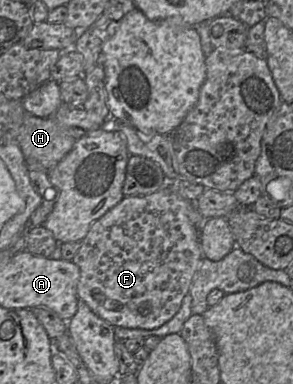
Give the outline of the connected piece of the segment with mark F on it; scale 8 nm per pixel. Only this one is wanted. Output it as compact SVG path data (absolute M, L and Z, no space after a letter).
M166 184L160 190L149 195L124 196L116 206L90 226L87 235L81 241L78 252L72 259L80 269L80 277L77 286L78 298L83 300L96 315L113 327L156 329L172 319L179 311L183 298L189 292L195 272L200 265L200 261L204 258L200 244L199 229L195 225L195 209L196 202L183 198L174 191L169 184Z

